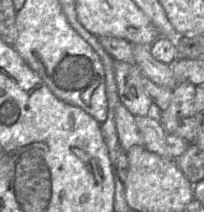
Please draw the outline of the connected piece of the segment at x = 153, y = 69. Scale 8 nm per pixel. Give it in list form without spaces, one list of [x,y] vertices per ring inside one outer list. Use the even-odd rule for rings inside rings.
[[[132,44],[136,65],[143,74],[159,86],[174,89],[178,83],[174,77],[172,65],[162,63],[151,55],[151,45]]]

